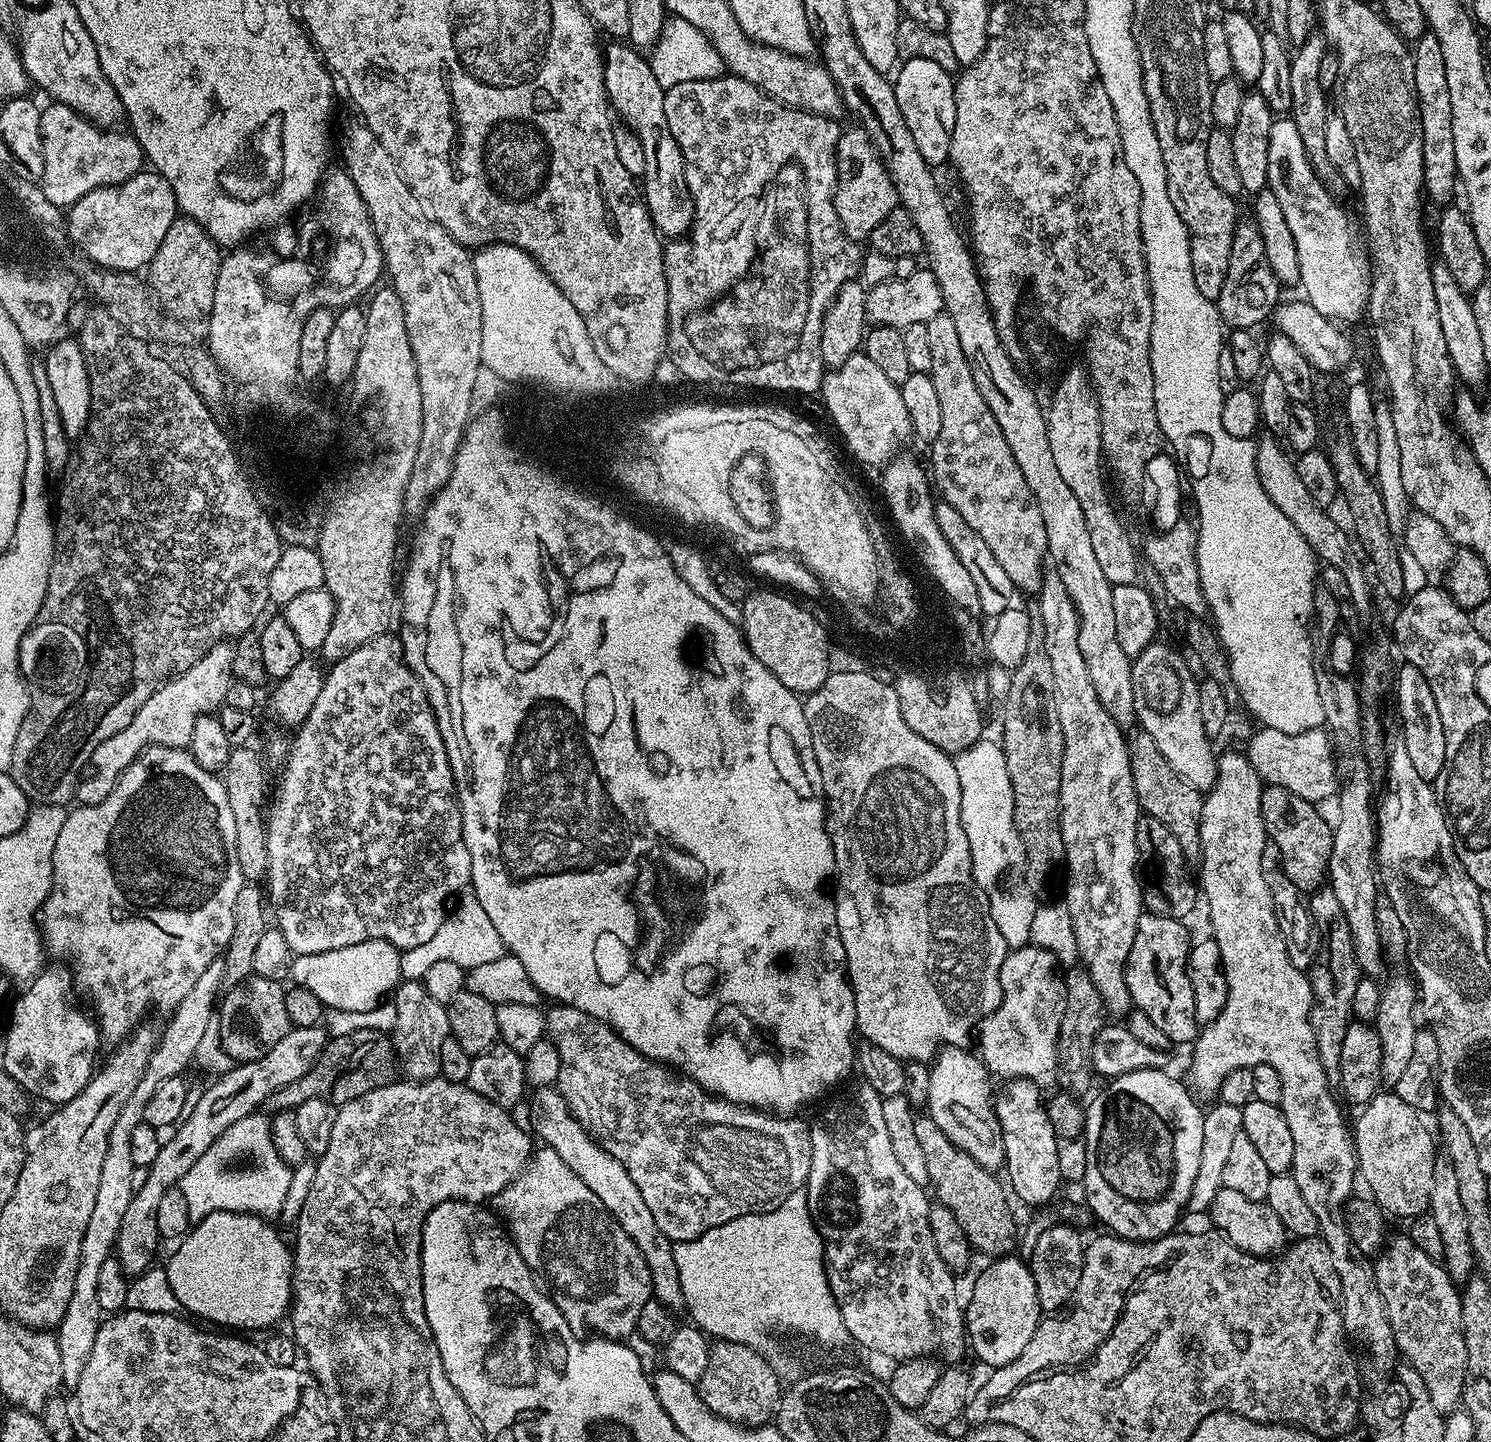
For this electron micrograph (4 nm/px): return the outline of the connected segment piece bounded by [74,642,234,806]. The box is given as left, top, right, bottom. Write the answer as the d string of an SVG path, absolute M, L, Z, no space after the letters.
M231 643L215 644L202 658L198 658L198 662L194 662L194 666L170 680L165 680L154 694L150 694L150 698L142 702L142 710L134 714L130 726L126 726L94 750L90 771L76 786L75 803L83 806L102 802L102 798L106 798L110 790L114 790L114 786L120 781L120 775L136 761L136 757L145 748L155 746L187 749L190 736L194 734L194 722L198 722L200 716L215 713L224 704L226 690L230 690L234 679L232 650Z

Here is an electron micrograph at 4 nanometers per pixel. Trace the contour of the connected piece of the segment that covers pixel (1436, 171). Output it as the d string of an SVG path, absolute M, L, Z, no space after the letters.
M1428 30L1414 41L1411 49L1414 62L1414 90L1422 122L1423 191L1439 206L1453 203L1452 195L1458 192L1458 166L1454 158L1454 118L1450 110L1450 85L1446 83L1446 57L1436 35Z

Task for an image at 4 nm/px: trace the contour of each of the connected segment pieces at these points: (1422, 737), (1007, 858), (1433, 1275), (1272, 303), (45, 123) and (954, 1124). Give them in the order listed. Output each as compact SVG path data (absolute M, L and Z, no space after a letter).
M1401 663L1394 672L1394 688L1396 684L1396 708L1400 711L1400 732L1404 735L1402 747L1410 759L1416 772L1422 779L1435 782L1440 779L1442 766L1446 762L1446 730L1442 730L1442 717L1438 715L1441 701L1438 693L1430 690L1430 682L1418 670L1418 666Z
M981 738L966 750L955 753L954 763L958 772L958 786L962 790L962 806L960 817L966 830L966 842L970 842L970 858L972 873L976 879L976 887L986 897L986 903L993 916L996 917L1002 938L1006 938L1009 949L1022 948L1031 938L1031 922L1034 919L1038 899L1030 883L1026 850L1022 846L1022 838L1014 822L1014 786L1010 786L1010 773L1006 770L1006 754L999 743L989 738Z
M1407 1234L1394 1236L1387 1241L1383 1253L1375 1257L1374 1267L1378 1290L1382 1290L1382 1302L1386 1302L1386 1314L1394 1330L1396 1347L1406 1363L1414 1366L1414 1370L1418 1370L1422 1382L1426 1382L1430 1402L1434 1402L1439 1412L1447 1414L1457 1411L1464 1392L1464 1380L1468 1377L1466 1338L1462 1334L1461 1289L1448 1277L1443 1263L1431 1260L1423 1250L1418 1250L1418 1246L1414 1246L1414 1242Z
M1237 219L1234 226L1234 238L1230 250L1230 262L1226 266L1226 278L1222 282L1222 290L1215 300L1216 309L1220 311L1220 322L1229 329L1259 329L1264 319L1275 313L1276 305L1281 303L1282 285L1274 278L1274 270L1270 270L1270 261L1266 258L1266 246L1262 246L1262 234L1258 230L1255 219Z
M52 102L47 106L40 113L44 165L38 183L60 209L67 209L90 190L126 182L145 167L146 157L131 131L109 130L65 104Z
M944 1046L937 1051L928 1069L930 1094L926 1114L938 1122L938 1130L954 1142L978 1166L1000 1170L1004 1168L1002 1130L994 1107L994 1077L975 1051Z

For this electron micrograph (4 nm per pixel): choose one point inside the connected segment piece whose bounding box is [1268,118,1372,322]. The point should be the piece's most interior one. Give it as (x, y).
(1335, 271)

